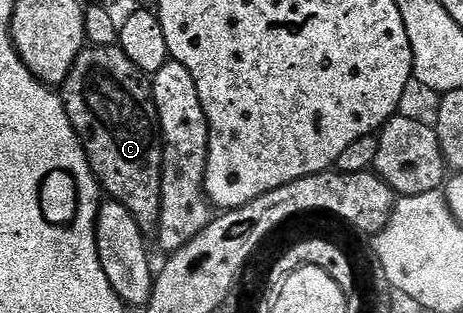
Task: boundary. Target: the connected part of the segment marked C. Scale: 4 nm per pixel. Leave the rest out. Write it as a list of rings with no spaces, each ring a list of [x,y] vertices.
[[[115,45],[112,47],[95,47],[87,46],[78,56],[72,65],[72,69],[68,73],[65,83],[61,84],[60,94],[62,104],[66,106],[66,112],[70,118],[70,124],[74,126],[74,131],[82,141],[82,147],[86,151],[86,162],[94,171],[94,178],[107,191],[109,198],[115,203],[124,205],[124,209],[128,209],[128,213],[132,213],[132,217],[136,221],[136,225],[144,233],[157,232],[158,222],[160,221],[160,209],[162,208],[162,136],[158,129],[158,110],[154,104],[154,92],[151,84],[148,82],[147,76],[143,75],[142,70],[136,65],[132,65],[132,61],[128,61],[128,57],[123,53],[121,47]]]

